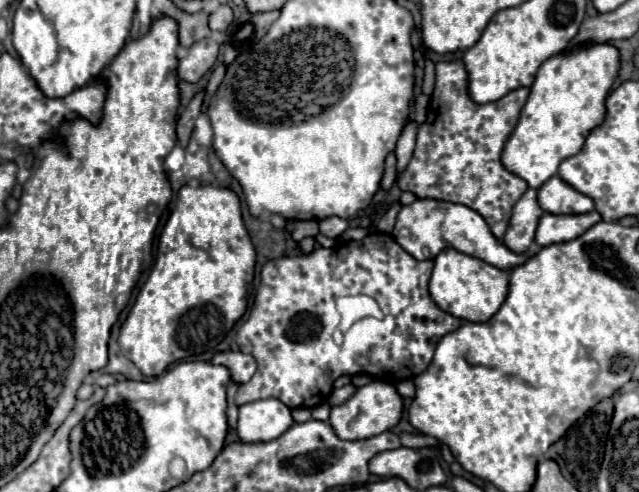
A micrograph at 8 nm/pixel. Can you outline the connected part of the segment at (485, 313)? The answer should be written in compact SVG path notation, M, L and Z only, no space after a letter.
M445 248L435 258L435 268L429 280L429 294L445 312L469 320L469 322L487 322L503 304L509 288L509 274L485 262L479 262L473 256L467 256L459 250Z

